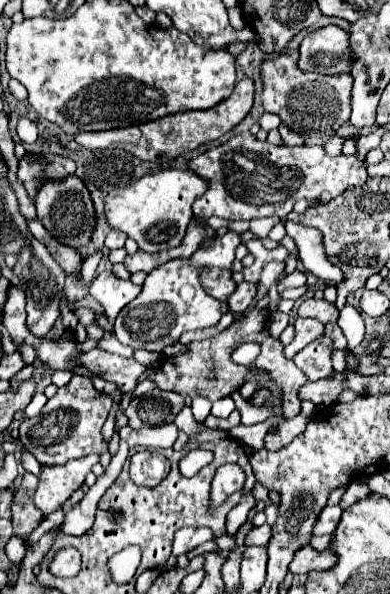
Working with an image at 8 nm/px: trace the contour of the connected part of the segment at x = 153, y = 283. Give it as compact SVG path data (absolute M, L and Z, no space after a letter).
M226 232L224 236L216 236L208 248L198 250L192 258L172 260L152 270L142 284L142 292L132 300L132 304L126 304L120 310L114 322L116 338L134 350L142 348L148 352L160 352L164 346L178 342L182 332L214 326L222 314L228 312L228 306L204 292L198 272L200 266L230 270L238 244L240 236L236 232Z

